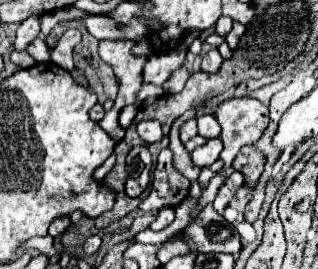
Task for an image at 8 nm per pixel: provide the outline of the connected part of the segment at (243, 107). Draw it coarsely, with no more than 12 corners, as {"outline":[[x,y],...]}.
{"outline":[[250,96],[222,102],[222,170],[208,182],[197,209],[214,200],[236,154],[264,134],[268,108]]}

